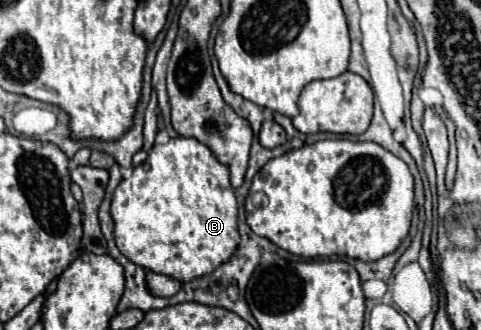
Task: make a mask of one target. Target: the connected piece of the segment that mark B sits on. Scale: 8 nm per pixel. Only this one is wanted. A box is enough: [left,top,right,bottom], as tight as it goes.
[111,137,239,283]

